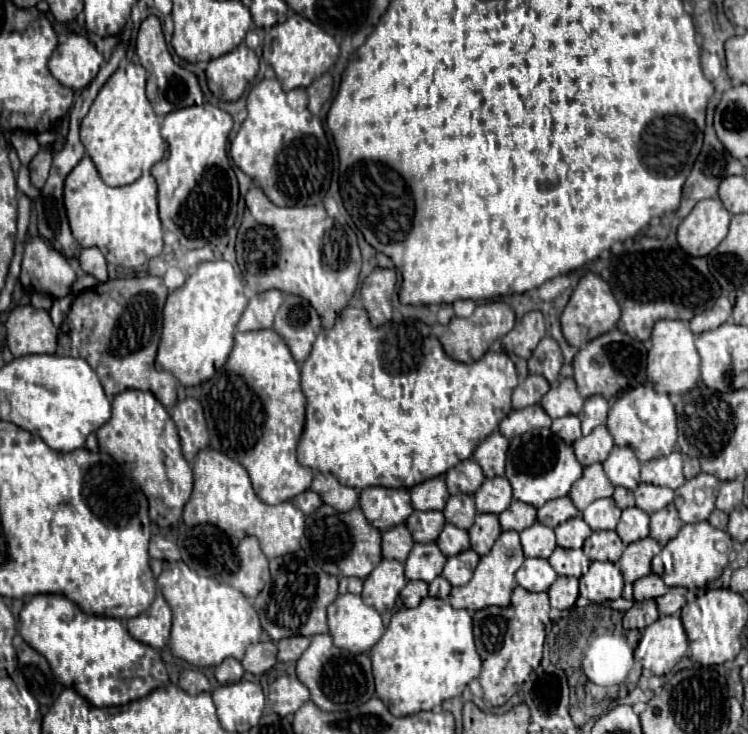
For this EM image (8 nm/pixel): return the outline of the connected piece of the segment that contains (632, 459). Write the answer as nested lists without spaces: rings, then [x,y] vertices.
[[[615,447],[611,451],[611,455],[607,457],[607,461],[603,463],[605,475],[609,477],[609,481],[617,487],[625,487],[635,491],[637,485],[641,483],[639,479],[639,459],[635,457],[635,451],[631,447]]]

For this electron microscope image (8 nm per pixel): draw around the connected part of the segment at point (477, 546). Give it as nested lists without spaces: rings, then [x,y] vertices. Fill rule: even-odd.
[[[479,513],[475,517],[473,527],[469,529],[469,537],[471,537],[471,549],[477,551],[479,555],[487,555],[493,547],[493,543],[497,541],[501,533],[501,525],[497,515],[493,513]]]

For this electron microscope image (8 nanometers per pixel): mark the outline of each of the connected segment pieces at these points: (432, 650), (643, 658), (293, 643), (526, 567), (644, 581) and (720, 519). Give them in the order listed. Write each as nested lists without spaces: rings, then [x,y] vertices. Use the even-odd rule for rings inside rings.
[[[425,597],[415,609],[401,609],[391,617],[385,635],[371,649],[377,697],[395,717],[431,711],[443,701],[463,693],[467,683],[481,673],[481,657],[473,641],[473,625],[467,609],[455,609],[437,597]]]
[[[659,617],[653,625],[645,628],[634,651],[634,658],[653,675],[665,675],[681,661],[687,647],[689,639],[681,617]]]
[[[295,635],[295,637],[283,639],[283,641],[277,643],[277,649],[279,649],[277,659],[279,661],[297,661],[305,653],[309,643],[311,643],[311,639],[303,637],[303,635]]]
[[[525,559],[515,579],[527,591],[547,591],[557,579],[557,573],[547,559]]]
[[[651,573],[647,577],[641,577],[639,581],[633,583],[633,597],[635,601],[647,601],[647,599],[657,599],[661,595],[665,595],[669,591],[669,587],[661,581],[659,575]]]
[[[715,509],[715,511],[711,513],[711,517],[709,517],[709,523],[711,523],[715,529],[721,529],[721,531],[727,529],[727,521],[729,521],[729,515],[723,513],[723,511],[719,511],[719,509]]]

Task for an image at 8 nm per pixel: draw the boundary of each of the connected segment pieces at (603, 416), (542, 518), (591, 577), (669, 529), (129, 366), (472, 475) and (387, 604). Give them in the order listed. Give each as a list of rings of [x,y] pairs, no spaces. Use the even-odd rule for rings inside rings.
[[[605,397],[585,399],[585,405],[583,405],[581,413],[577,415],[581,419],[583,435],[589,435],[597,425],[603,425],[607,421],[607,413],[609,413],[609,403]]]
[[[559,497],[555,501],[547,501],[547,505],[537,509],[537,521],[551,527],[551,529],[555,529],[563,521],[577,517],[577,515],[579,515],[579,511],[569,497]]]
[[[593,561],[589,571],[579,579],[579,595],[603,603],[603,601],[613,601],[619,599],[623,591],[623,577],[621,571],[615,563],[599,563]]]
[[[673,503],[663,507],[661,511],[651,515],[651,537],[659,541],[659,545],[665,545],[671,537],[675,537],[681,529],[683,521],[679,519],[679,513]]]
[[[151,275],[115,279],[79,293],[71,305],[71,313],[59,329],[57,355],[81,357],[85,361],[89,361],[91,355],[89,365],[99,375],[107,397],[127,389],[141,389],[151,391],[167,409],[173,407],[177,403],[177,379],[171,373],[157,371],[153,365],[161,339],[167,293],[163,279]]]
[[[467,459],[461,461],[457,467],[449,469],[445,473],[445,479],[451,495],[461,495],[461,493],[473,495],[479,489],[479,485],[485,481],[485,475],[473,459]]]
[[[383,559],[375,571],[365,579],[363,585],[363,601],[377,611],[391,611],[401,589],[407,585],[403,563]]]

